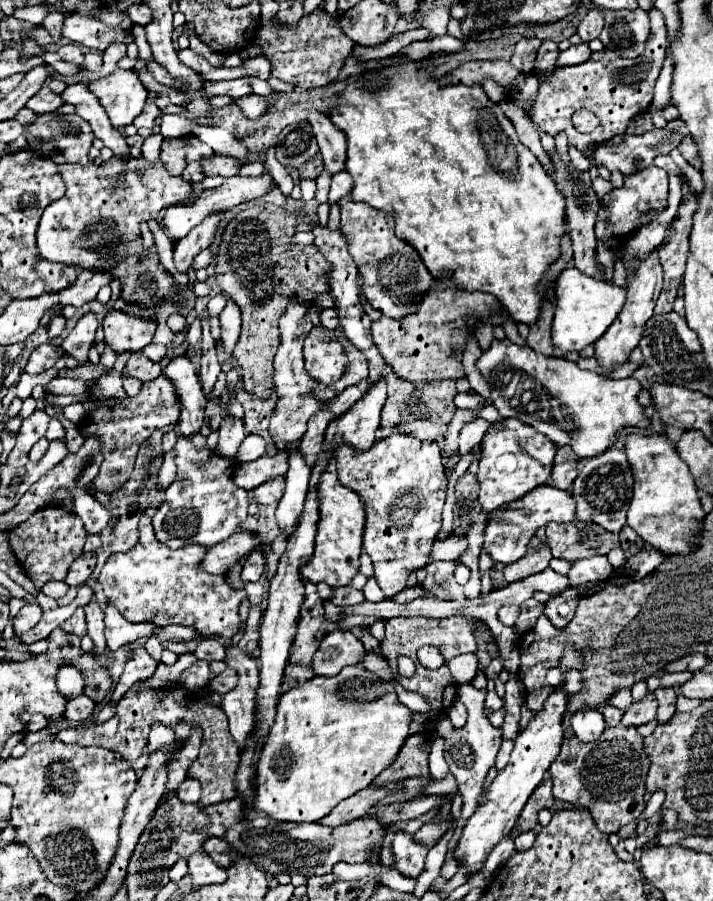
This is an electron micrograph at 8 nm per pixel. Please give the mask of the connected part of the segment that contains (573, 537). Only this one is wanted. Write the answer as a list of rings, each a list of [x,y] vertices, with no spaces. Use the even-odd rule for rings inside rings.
[[[550,522],[546,528],[550,550],[554,558],[574,562],[594,554],[608,554],[620,546],[618,534],[610,534],[592,522]]]

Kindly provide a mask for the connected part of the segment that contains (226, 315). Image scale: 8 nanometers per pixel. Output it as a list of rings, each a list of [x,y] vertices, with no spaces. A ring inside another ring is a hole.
[[[228,300],[226,308],[220,312],[218,318],[220,318],[220,330],[222,330],[222,340],[220,340],[222,350],[226,354],[232,354],[240,336],[240,326],[242,326],[238,304],[234,300]]]

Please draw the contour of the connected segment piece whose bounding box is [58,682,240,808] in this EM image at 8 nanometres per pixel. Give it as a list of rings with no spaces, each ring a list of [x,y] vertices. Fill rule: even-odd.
[[[136,682],[126,696],[120,700],[120,706],[116,708],[114,718],[110,718],[104,724],[84,724],[78,728],[66,728],[58,732],[58,738],[66,744],[80,744],[80,746],[100,746],[106,750],[112,750],[120,754],[124,760],[134,762],[142,756],[144,746],[148,744],[148,732],[152,724],[164,724],[174,728],[178,722],[188,722],[190,726],[196,726],[202,730],[202,744],[200,744],[200,756],[196,758],[192,770],[188,770],[188,778],[200,780],[204,794],[200,796],[198,806],[206,808],[216,802],[232,800],[238,796],[234,778],[240,764],[240,754],[236,742],[230,738],[228,730],[228,718],[220,706],[210,706],[194,700],[192,694],[182,688],[180,684],[172,688],[140,688],[140,682]]]

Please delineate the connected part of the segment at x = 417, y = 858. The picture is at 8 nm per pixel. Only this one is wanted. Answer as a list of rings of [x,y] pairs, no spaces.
[[[396,832],[392,850],[396,856],[396,870],[408,878],[418,878],[424,870],[424,858],[428,854],[428,848],[416,844],[410,834]]]

